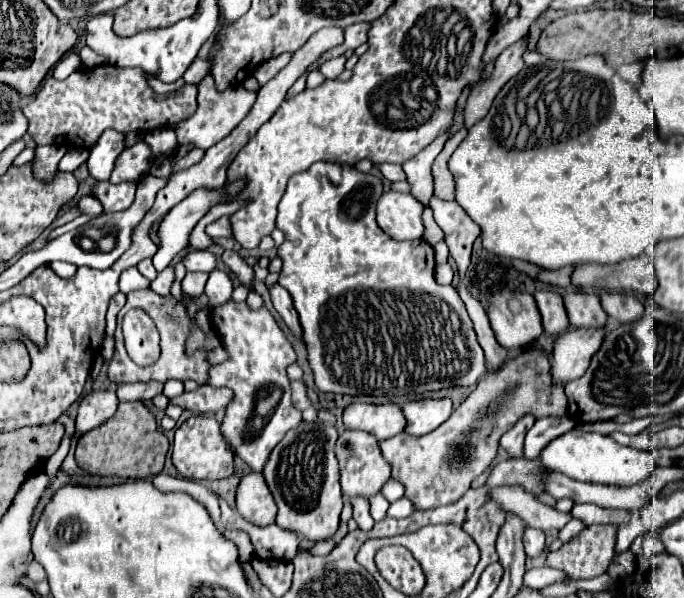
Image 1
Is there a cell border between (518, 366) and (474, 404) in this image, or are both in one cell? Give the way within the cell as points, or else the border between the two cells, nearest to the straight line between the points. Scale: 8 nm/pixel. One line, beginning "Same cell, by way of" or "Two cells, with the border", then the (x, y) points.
Same cell, by way of (496, 384)

